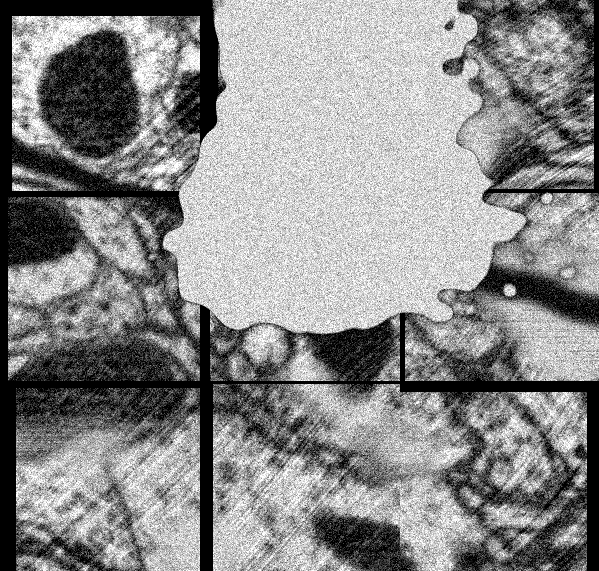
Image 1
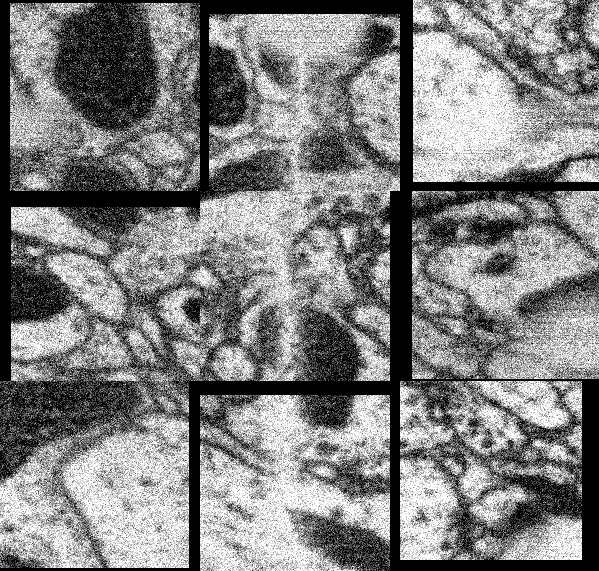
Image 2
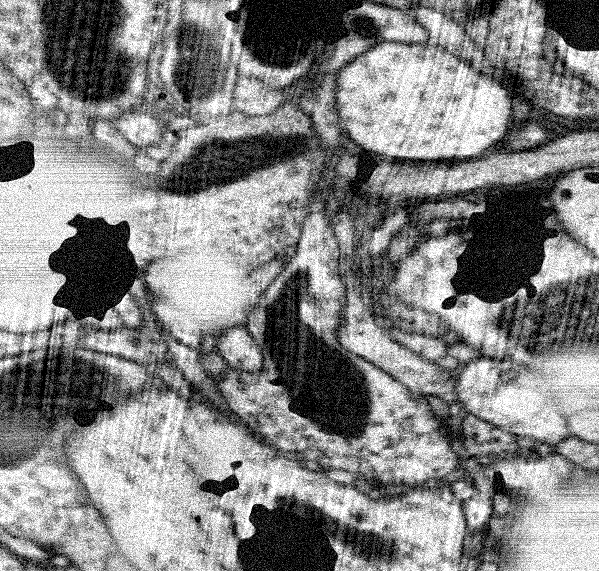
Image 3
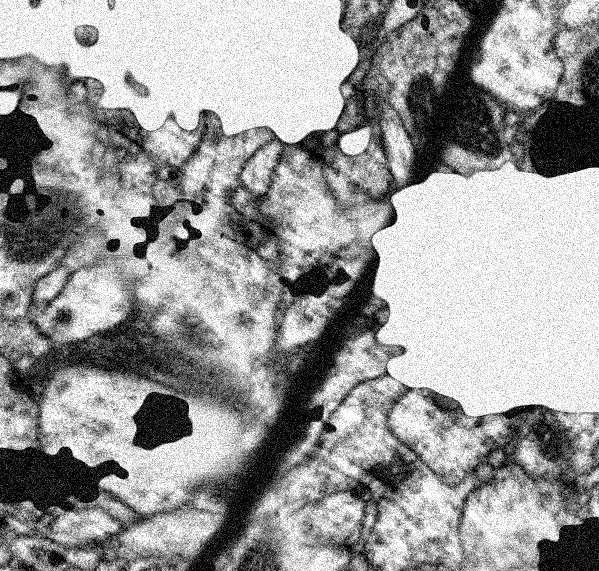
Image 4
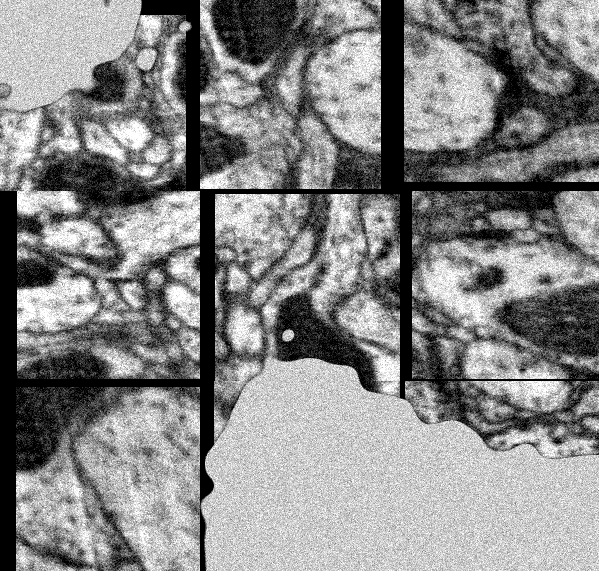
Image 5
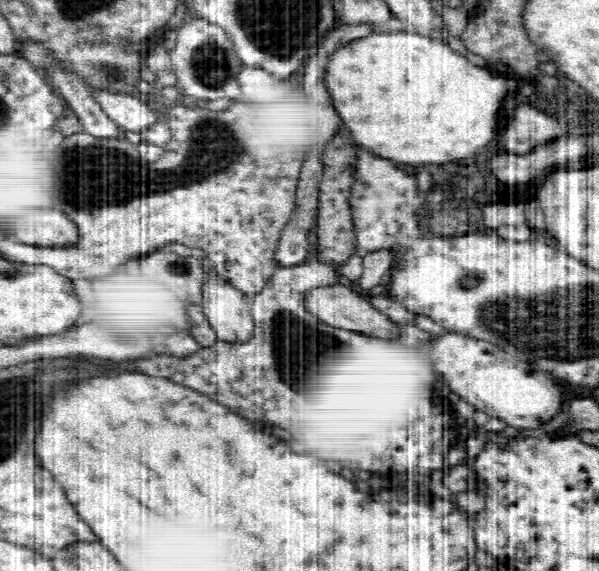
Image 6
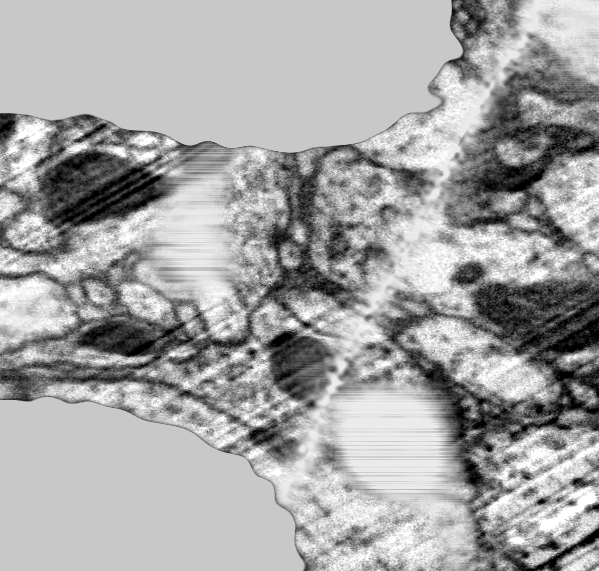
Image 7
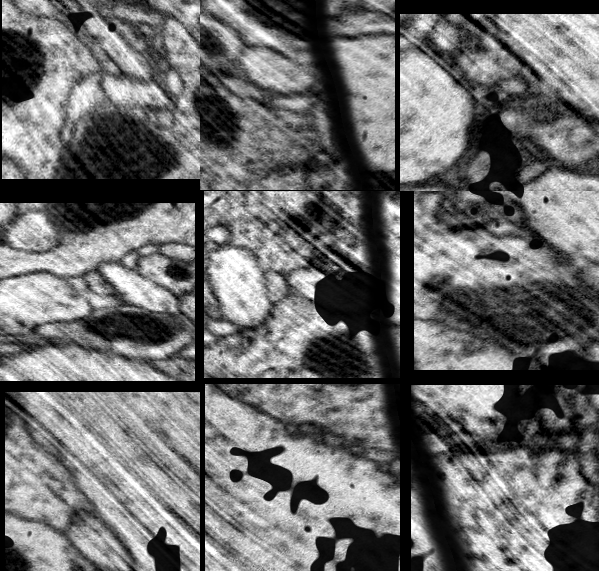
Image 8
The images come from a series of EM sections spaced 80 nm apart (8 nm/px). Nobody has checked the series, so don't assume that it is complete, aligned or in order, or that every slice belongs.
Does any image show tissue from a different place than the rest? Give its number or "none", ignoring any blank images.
4

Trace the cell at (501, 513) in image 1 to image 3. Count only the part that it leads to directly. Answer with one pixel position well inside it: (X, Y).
(478, 511)

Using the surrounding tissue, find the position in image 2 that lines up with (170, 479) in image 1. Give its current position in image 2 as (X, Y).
(138, 483)

